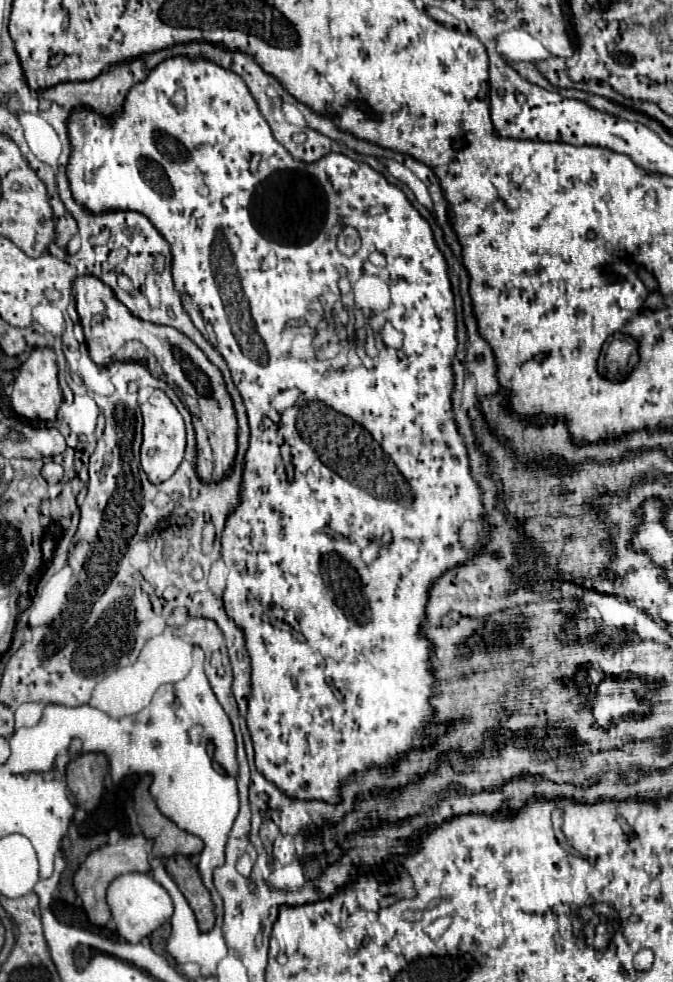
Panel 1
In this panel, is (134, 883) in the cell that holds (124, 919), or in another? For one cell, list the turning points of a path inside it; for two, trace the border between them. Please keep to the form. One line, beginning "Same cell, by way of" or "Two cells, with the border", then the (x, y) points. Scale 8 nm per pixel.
Same cell, by way of (131, 911)

